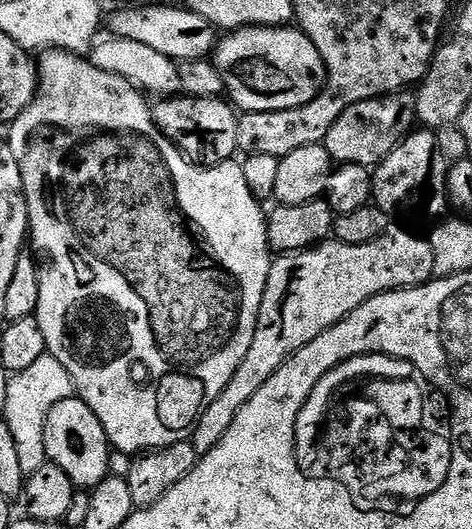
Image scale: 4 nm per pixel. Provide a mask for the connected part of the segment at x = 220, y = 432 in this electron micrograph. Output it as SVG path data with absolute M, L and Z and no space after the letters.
M389 228L370 244L325 240L295 254L277 257L266 284L250 352L218 400L207 409L204 419L196 424L190 441L196 447L197 455L209 454L220 443L244 405L262 388L262 384L266 384L266 380L270 380L270 376L278 372L280 365L303 346L322 336L322 332L331 326L343 322L374 296L391 290L424 286L432 281L435 272L431 241L396 228Z

